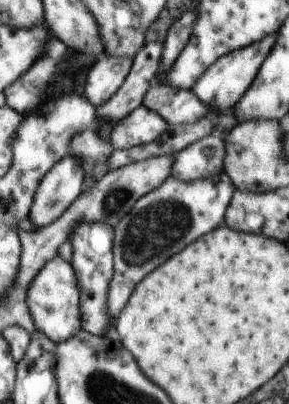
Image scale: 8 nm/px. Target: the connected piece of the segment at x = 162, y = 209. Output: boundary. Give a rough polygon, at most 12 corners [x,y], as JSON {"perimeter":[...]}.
{"perimeter":[[177,181],[113,227],[108,333],[135,284],[223,223],[236,190]]}

